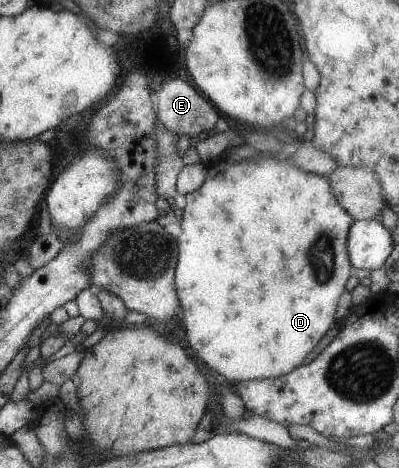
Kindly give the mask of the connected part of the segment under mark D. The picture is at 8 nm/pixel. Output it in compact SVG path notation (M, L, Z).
M262 152L261 155L255 155L239 163L229 163L223 158L213 157L208 162L208 176L205 178L205 183L194 192L188 193L186 197L187 205L180 223L182 233L178 237L175 293L181 303L180 315L184 327L187 327L186 335L189 337L191 347L211 369L215 369L214 374L223 375L229 381L237 381L237 383L265 381L265 379L289 375L290 371L305 361L307 353L317 345L317 341L323 339L323 335L331 329L331 325L335 324L337 301L345 291L345 284L355 269L347 251L347 233L354 221L353 217L339 205L327 177L305 173L302 169L291 165L289 159L269 152Z

